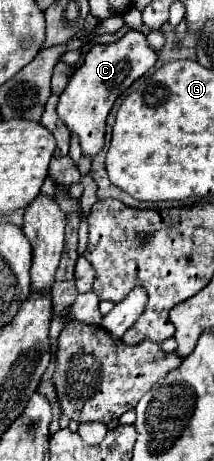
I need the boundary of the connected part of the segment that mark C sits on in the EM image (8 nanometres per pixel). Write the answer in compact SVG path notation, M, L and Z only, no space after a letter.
M128 30L114 44L94 44L84 56L84 64L74 72L66 90L60 94L56 112L62 124L74 134L82 146L82 154L94 158L104 148L106 118L116 98L156 62L156 52L148 48L146 36L140 30Z

